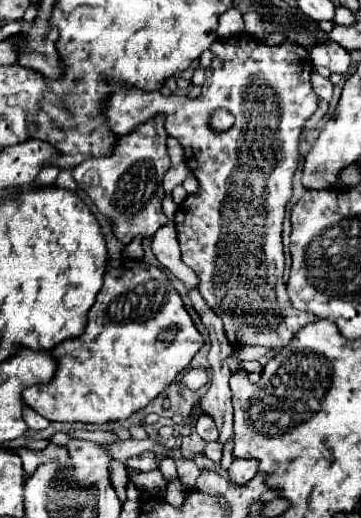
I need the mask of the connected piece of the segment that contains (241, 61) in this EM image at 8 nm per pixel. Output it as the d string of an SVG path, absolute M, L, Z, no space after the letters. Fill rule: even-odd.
M244 32L216 40L210 46L210 52L214 58L206 68L206 82L196 100L176 94L164 96L162 92L140 92L134 88L120 90L110 98L106 118L110 120L110 128L118 136L124 136L158 114L164 116L168 136L180 140L186 164L198 180L198 192L190 194L178 206L174 218L182 262L198 274L200 296L222 318L226 336L236 348L264 346L280 350L280 346L286 346L302 326L316 320L314 314L300 312L288 302L290 298L282 280L282 220L292 196L292 176L298 166L298 136L304 122L318 108L318 96L310 84L312 62L308 50L300 44L282 42L278 46L266 46L262 40L254 36L250 38L250 34ZM218 108L232 112L236 118L234 126L226 132L214 132L208 126L208 116Z

